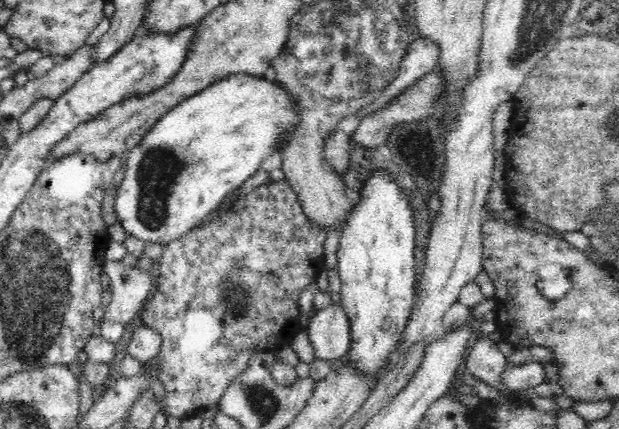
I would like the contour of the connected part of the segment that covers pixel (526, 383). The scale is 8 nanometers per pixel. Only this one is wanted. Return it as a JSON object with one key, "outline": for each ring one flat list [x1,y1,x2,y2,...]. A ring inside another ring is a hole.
{"outline":[[527,362,507,364,501,372,501,381,509,387,511,395,519,390,529,390,546,380,543,363]]}

